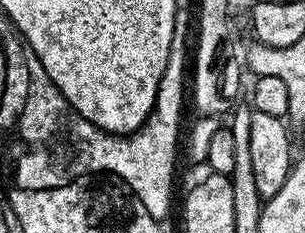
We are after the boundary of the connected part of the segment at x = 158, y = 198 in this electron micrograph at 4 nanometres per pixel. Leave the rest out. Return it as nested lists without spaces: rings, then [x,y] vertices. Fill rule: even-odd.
[[[161,79],[153,111],[135,132],[129,134],[105,132],[88,120],[85,125],[81,125],[81,129],[85,129],[85,145],[65,145],[65,149],[97,149],[97,171],[116,171],[123,175],[137,189],[137,193],[141,194],[141,198],[144,198],[149,210],[169,215],[172,210],[177,141],[184,105],[185,97],[180,93],[177,93],[177,97],[173,97],[173,101],[165,97],[165,80]],[[101,137],[105,137],[105,141],[101,141]]]

